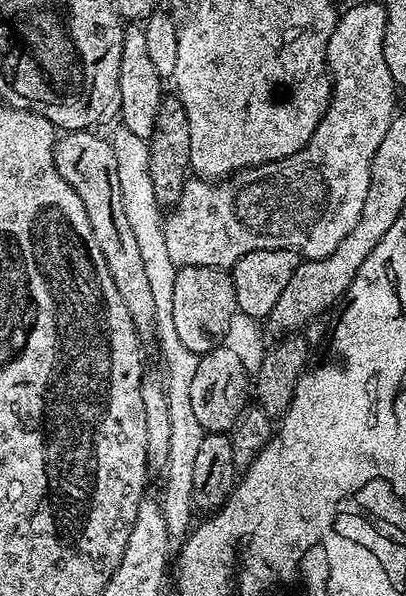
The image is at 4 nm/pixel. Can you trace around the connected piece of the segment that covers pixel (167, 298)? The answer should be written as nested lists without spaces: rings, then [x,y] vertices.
[[[121,126],[115,128],[112,143],[116,156],[116,175],[120,178],[120,202],[124,202],[124,214],[132,225],[132,235],[136,238],[148,283],[152,289],[152,299],[156,306],[154,336],[156,341],[158,340],[158,352],[162,355],[162,364],[166,367],[164,379],[168,398],[168,419],[172,422],[172,431],[168,442],[168,462],[164,469],[166,481],[162,484],[160,507],[164,514],[171,549],[178,550],[185,544],[195,523],[192,473],[200,442],[204,441],[207,434],[200,426],[196,413],[192,411],[192,377],[196,375],[199,353],[188,350],[188,346],[180,342],[172,319],[172,293],[176,287],[179,265],[174,264],[172,258],[168,258],[168,246],[164,243],[162,229],[164,212],[156,198],[156,190],[152,190],[149,143],[144,138],[132,134],[132,130]]]

